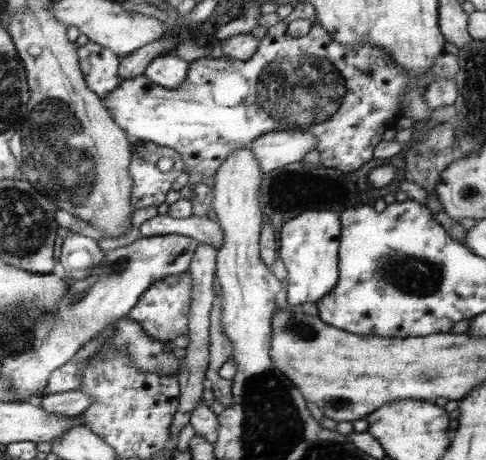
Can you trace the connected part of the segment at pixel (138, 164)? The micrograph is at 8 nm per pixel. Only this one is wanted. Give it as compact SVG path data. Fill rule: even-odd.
M145 140L133 144L130 165L130 173L135 181L133 190L135 209L161 205L169 190L176 184L176 180L186 170L180 152L172 147L161 147L160 144ZM163 157L173 159L174 163L173 168L165 173L157 169L157 161Z

